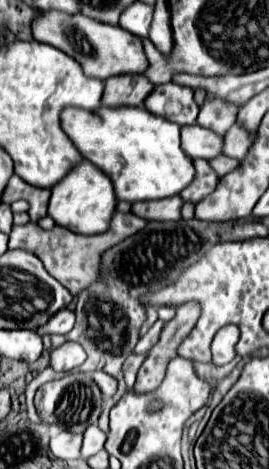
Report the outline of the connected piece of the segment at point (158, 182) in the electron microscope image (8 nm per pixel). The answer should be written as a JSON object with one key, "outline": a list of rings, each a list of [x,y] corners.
{"outline":[[[100,106],[94,112],[64,108],[60,120],[78,152],[112,180],[118,200],[134,204],[170,198],[194,180],[194,162],[180,146],[180,126],[150,114],[146,108]]]}

